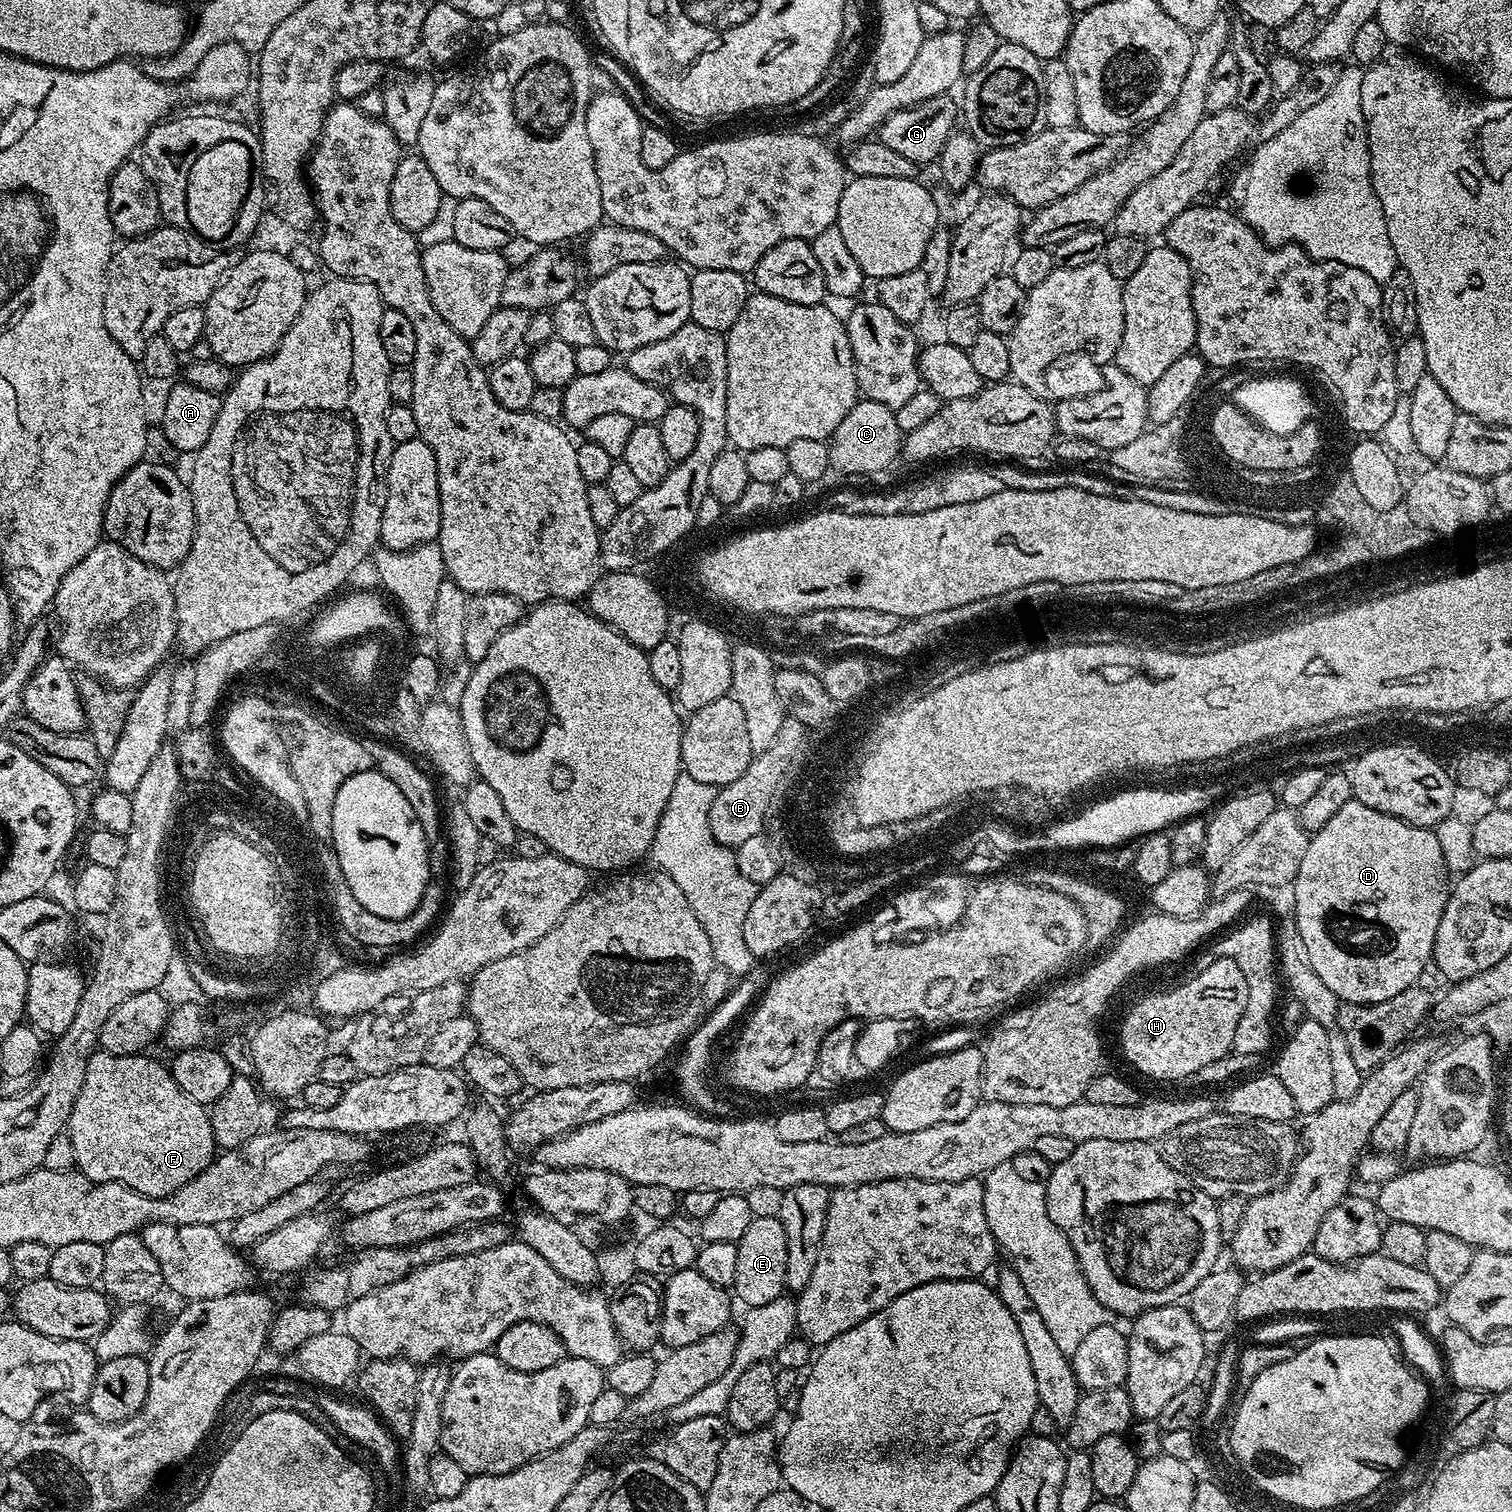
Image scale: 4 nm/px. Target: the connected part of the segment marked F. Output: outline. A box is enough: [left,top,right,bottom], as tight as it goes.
[66,1050,218,1196]

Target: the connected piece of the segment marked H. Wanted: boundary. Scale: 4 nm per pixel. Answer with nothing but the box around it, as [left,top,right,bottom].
[1120,957,1246,1081]

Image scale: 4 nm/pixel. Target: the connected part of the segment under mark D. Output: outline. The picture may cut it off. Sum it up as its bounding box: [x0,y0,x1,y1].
[1291,798,1450,1004]

